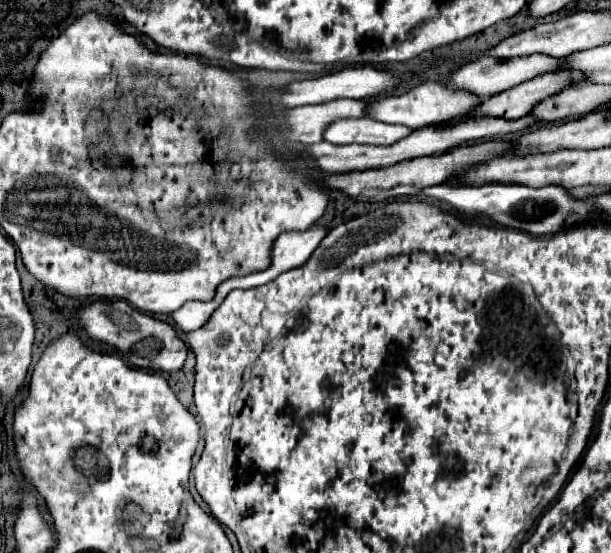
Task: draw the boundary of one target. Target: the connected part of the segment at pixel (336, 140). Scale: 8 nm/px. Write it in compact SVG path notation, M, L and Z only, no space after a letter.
M349 118L333 122L327 132L325 140L331 144L373 144L373 146L391 146L401 138L409 136L411 130L407 126L393 126L379 120L365 120L365 118Z

